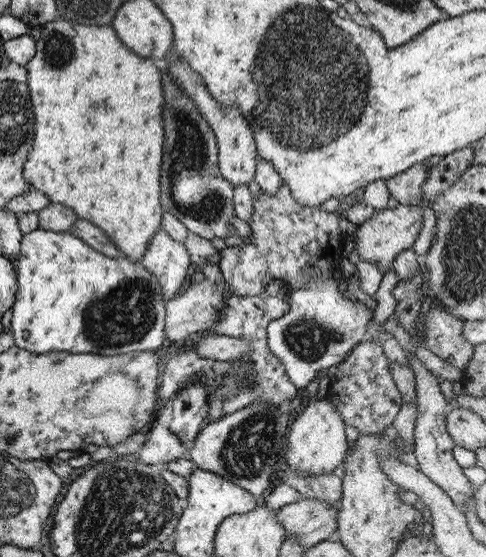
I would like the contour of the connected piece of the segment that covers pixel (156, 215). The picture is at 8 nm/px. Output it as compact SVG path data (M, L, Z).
M58 16L45 23L40 28L40 36L35 42L35 53L24 65L26 67L26 84L32 112L35 119L35 139L22 165L23 177L30 183L31 189L44 193L50 202L70 207L78 219L95 224L113 242L120 251L132 262L139 261L142 253L160 226L163 209L159 201L159 165L163 153L163 127L161 127L161 111L163 111L163 97L161 97L161 71L151 63L150 58L142 58L133 53L121 43L115 30L108 25L79 25L73 21L59 19Z

